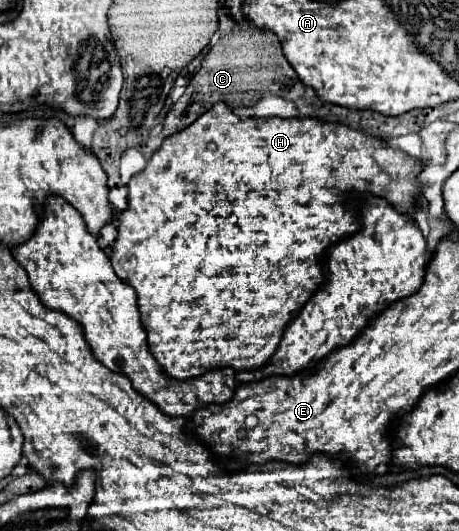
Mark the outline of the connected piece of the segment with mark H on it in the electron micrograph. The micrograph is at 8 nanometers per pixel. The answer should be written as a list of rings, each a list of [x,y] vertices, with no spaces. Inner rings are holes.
[[[224,102],[214,104],[188,128],[168,136],[162,142],[162,146],[154,152],[154,156],[148,160],[146,168],[130,178],[126,186],[128,208],[118,214],[120,220],[118,238],[114,240],[114,246],[110,250],[110,260],[116,276],[122,282],[130,284],[138,294],[138,310],[142,326],[148,334],[148,348],[156,358],[156,362],[162,366],[162,370],[176,380],[188,380],[194,376],[202,376],[204,372],[214,368],[230,366],[238,372],[238,370],[254,370],[266,364],[274,354],[286,324],[300,312],[300,308],[324,282],[322,274],[324,252],[338,240],[358,230],[358,222],[354,216],[356,214],[354,204],[358,202],[358,198],[362,198],[368,190],[376,194],[380,192],[380,196],[392,202],[398,210],[410,212],[410,206],[414,204],[416,196],[422,190],[422,186],[416,180],[416,174],[420,170],[422,166],[416,158],[408,156],[406,152],[388,148],[378,138],[372,138],[360,130],[352,130],[344,124],[322,122],[316,118],[278,118],[278,116],[240,120],[238,116],[232,114],[232,110]]]

